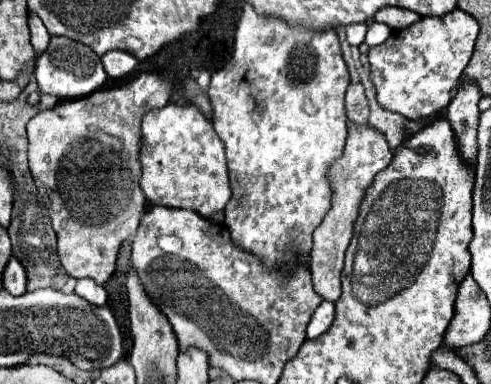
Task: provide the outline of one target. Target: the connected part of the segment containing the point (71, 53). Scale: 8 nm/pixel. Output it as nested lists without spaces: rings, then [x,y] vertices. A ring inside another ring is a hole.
[[[58,36],[58,38],[50,40],[48,48],[36,60],[34,76],[38,80],[40,92],[52,94],[60,100],[88,96],[88,94],[96,92],[98,88],[102,88],[106,78],[108,78],[106,72],[104,72],[100,56],[96,56],[88,46],[84,46],[80,42],[74,42],[70,38],[64,38],[64,36]]]

